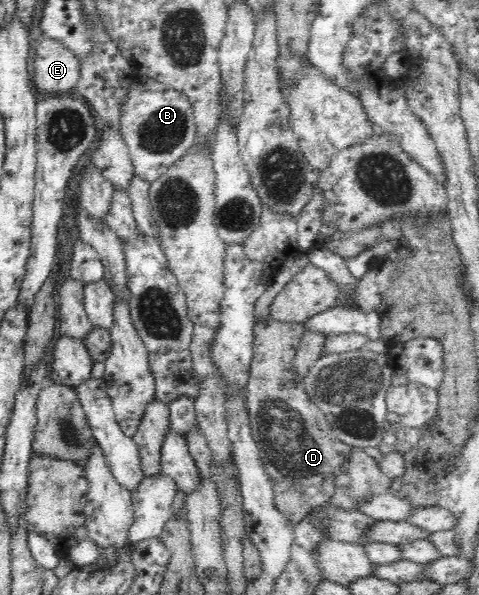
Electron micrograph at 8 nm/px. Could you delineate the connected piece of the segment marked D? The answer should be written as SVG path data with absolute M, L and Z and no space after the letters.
M271 314L258 318L245 387L252 435L273 481L277 509L293 526L330 502L336 491L336 471L352 451L351 445L333 438L326 416L308 397L302 379L291 371L304 331L303 324L279 322Z

